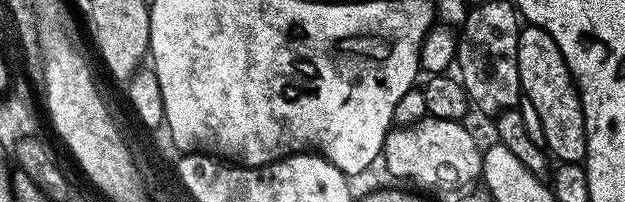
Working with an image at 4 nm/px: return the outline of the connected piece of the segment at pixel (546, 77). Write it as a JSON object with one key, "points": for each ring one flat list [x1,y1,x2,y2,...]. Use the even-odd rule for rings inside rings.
{"points":[[528,24,521,29,518,36,518,76,523,97,534,104,538,120,542,120,547,153,560,164,583,163,588,156,588,137,580,92,576,89,558,44,542,28]]}

